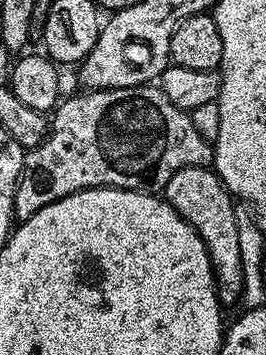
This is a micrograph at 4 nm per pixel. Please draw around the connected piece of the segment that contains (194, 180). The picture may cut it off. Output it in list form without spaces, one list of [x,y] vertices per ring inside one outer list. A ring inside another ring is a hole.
[[[189,167],[172,173],[164,192],[167,203],[172,204],[176,213],[196,229],[208,249],[210,263],[214,266],[214,281],[218,299],[223,305],[237,304],[242,298],[242,266],[240,265],[240,240],[236,230],[236,203],[226,190],[218,172],[210,167]]]

